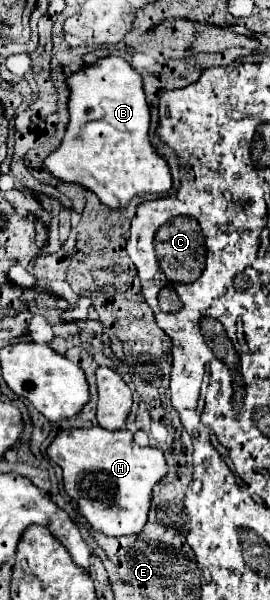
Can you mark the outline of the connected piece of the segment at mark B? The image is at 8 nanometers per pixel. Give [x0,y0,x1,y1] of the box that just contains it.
[45,56,173,208]

